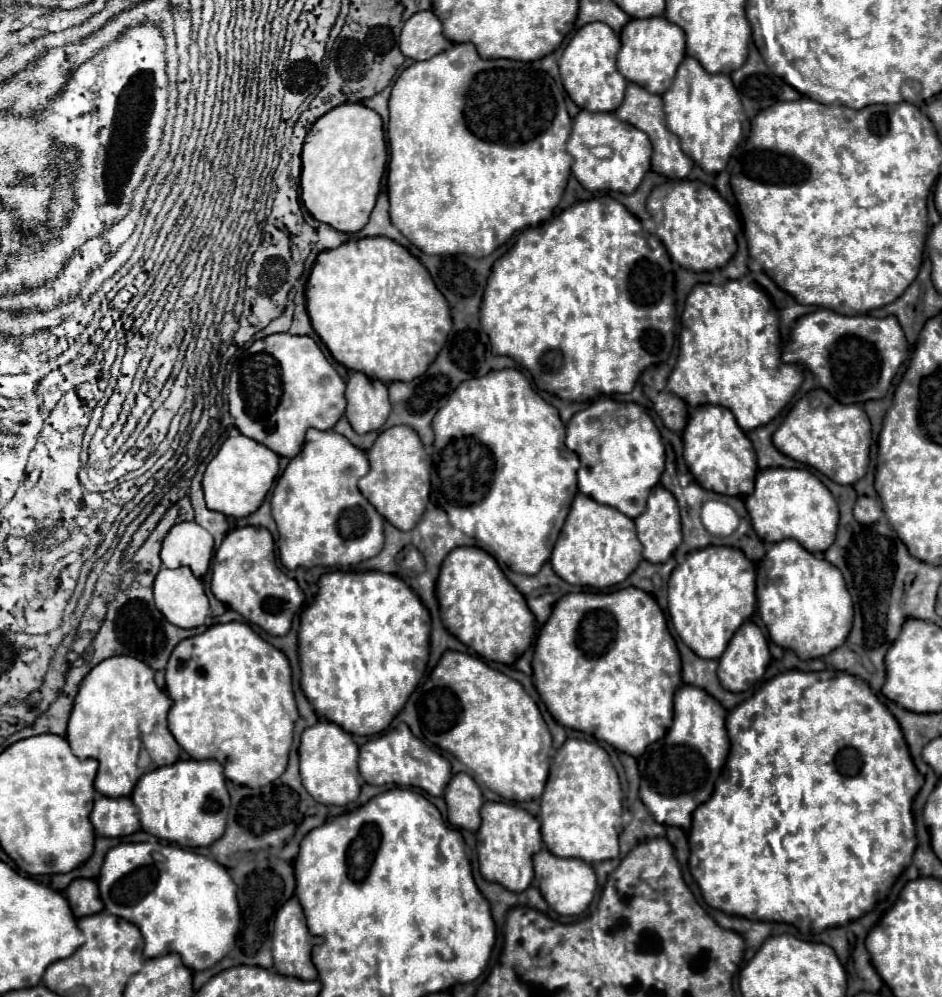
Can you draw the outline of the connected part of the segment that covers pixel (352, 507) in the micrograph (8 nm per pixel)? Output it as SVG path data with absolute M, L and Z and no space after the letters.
M309 429L305 445L297 457L293 457L279 477L271 495L271 515L279 529L279 559L287 569L297 567L349 567L365 559L375 557L383 547L383 523L385 519L377 509L361 495L357 481L369 471L365 451L351 445L343 435L335 431Z

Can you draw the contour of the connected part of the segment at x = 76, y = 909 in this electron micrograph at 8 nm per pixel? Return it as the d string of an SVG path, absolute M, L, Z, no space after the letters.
M75 879L67 891L65 897L69 899L71 911L77 919L85 915L93 915L97 911L103 911L103 903L97 891L97 883L93 879Z

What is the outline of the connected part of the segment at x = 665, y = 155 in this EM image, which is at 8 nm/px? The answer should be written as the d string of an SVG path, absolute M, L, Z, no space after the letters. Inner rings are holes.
M629 83L627 85L627 91L625 91L625 101L623 105L615 111L615 115L621 119L621 121L627 121L631 123L633 127L645 131L649 135L649 141L653 145L653 155L651 155L651 169L659 175L665 175L669 179L685 179L693 167L693 161L681 151L679 147L679 139L677 135L673 135L669 129L667 129L667 123L665 123L665 113L663 113L663 101L659 95L653 95L649 91L645 91L643 87L635 85L635 83Z

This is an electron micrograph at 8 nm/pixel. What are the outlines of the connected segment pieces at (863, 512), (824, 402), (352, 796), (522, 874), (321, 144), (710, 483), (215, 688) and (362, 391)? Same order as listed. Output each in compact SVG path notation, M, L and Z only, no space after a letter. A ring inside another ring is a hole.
M861 495L861 497L857 499L857 503L855 503L853 515L855 515L855 519L857 519L859 523L865 523L865 525L877 523L877 521L881 519L881 515L883 515L881 503L879 503L877 499L873 499L873 497Z
M809 391L789 411L785 423L773 433L773 445L787 457L811 465L839 485L853 485L867 473L867 455L871 445L871 423L861 407L839 405L825 391L819 397ZM819 401L819 407L815 407Z
M319 721L313 727L307 727L301 735L299 745L299 763L301 763L301 779L303 787L323 805L349 805L359 797L361 781L357 771L359 749L353 737L343 731L339 725L329 721Z
M491 803L481 807L481 827L477 831L477 853L483 879L499 883L513 893L521 893L533 879L533 855L543 849L541 825L525 809L511 803Z
M363 103L337 105L313 123L301 159L301 199L307 211L337 231L361 231L375 207L387 163L381 117Z
M701 405L689 417L683 431L685 463L695 477L695 481L707 489L731 497L747 497L753 493L753 483L757 475L757 461L751 441L739 429L733 413L719 405Z
M231 621L213 625L205 633L181 641L169 657L165 689L173 701L169 731L191 759L217 759L229 781L253 789L283 775L293 741L293 727L299 719L291 685L291 667L285 653L263 641L247 623Z
M351 373L345 399L345 417L349 419L353 431L359 435L381 429L389 417L391 403L387 395L387 385L381 381L371 381L363 373Z

